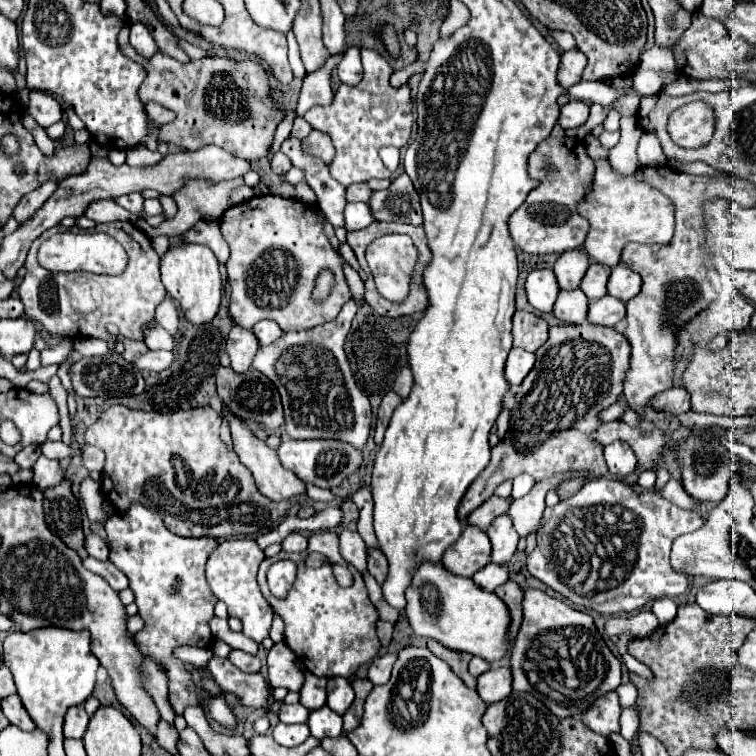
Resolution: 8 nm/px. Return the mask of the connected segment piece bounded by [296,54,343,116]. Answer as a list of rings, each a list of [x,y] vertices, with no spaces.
[[[343,54],[332,56],[320,70],[314,70],[304,78],[304,86],[300,90],[300,100],[296,106],[298,116],[304,116],[312,106],[328,106],[334,100],[331,88],[331,73],[337,67]]]

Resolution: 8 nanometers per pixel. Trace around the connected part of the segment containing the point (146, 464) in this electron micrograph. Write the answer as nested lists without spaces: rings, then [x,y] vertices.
[[[110,406],[84,436],[86,444],[106,452],[102,494],[124,514],[130,502],[140,502],[162,514],[166,528],[178,536],[250,536],[268,530],[294,506],[306,504],[308,496],[274,502],[262,496],[250,470],[220,440],[220,418],[210,406],[172,414],[128,410]]]

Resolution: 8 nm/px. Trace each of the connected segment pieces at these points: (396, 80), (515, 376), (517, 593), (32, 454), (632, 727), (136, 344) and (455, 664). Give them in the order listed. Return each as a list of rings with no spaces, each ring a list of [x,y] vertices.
[[[414,62],[412,66],[395,71],[390,77],[390,83],[393,87],[398,88],[407,83],[416,72],[424,72],[424,62]]]
[[[512,348],[508,362],[506,362],[506,380],[512,386],[522,384],[522,380],[534,366],[534,360],[536,360],[536,356],[532,352],[526,352],[522,348]]]
[[[506,582],[502,586],[498,586],[494,590],[494,594],[508,606],[508,612],[510,612],[510,642],[514,642],[516,634],[518,634],[518,628],[520,628],[520,622],[522,622],[522,598],[524,598],[524,592],[520,590],[518,584],[514,582]]]
[[[28,446],[26,450],[22,450],[22,452],[14,458],[14,462],[16,462],[20,468],[32,468],[32,464],[38,460],[38,456],[40,456],[40,448],[38,448],[38,446]]]
[[[636,706],[632,708],[626,708],[622,710],[622,718],[620,718],[620,726],[622,726],[622,736],[632,744],[634,738],[636,738],[636,730],[638,730],[638,710]]]
[[[119,335],[117,337],[117,341],[124,344],[125,350],[123,352],[123,357],[125,360],[128,360],[128,362],[133,363],[138,356],[144,354],[144,352],[148,350],[148,348],[146,348],[146,344],[144,344],[144,342],[140,342],[140,340],[135,341]]]
[[[428,640],[428,648],[430,648],[430,652],[434,652],[438,658],[442,658],[444,662],[448,662],[448,666],[464,680],[464,684],[466,684],[468,688],[472,688],[472,690],[476,688],[476,678],[470,676],[470,672],[468,672],[468,662],[472,660],[470,654],[466,654],[466,652],[452,652],[450,648],[446,648],[446,646],[442,646],[442,644],[434,642],[434,640]]]

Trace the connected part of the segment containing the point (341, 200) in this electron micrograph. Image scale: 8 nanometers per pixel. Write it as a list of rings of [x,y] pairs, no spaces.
[[[290,136],[282,142],[280,152],[284,152],[292,160],[292,164],[304,172],[306,184],[314,190],[318,208],[324,212],[324,216],[332,224],[332,228],[344,227],[344,208],[347,204],[346,188],[330,176],[326,164],[322,164],[322,160],[306,154],[302,150],[302,142],[294,136]]]

